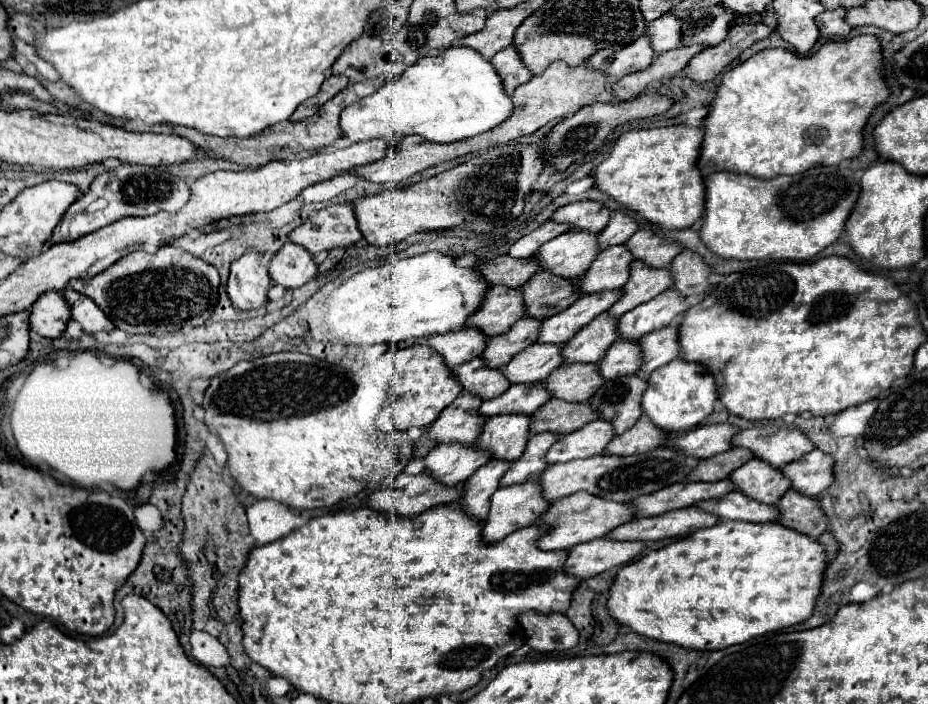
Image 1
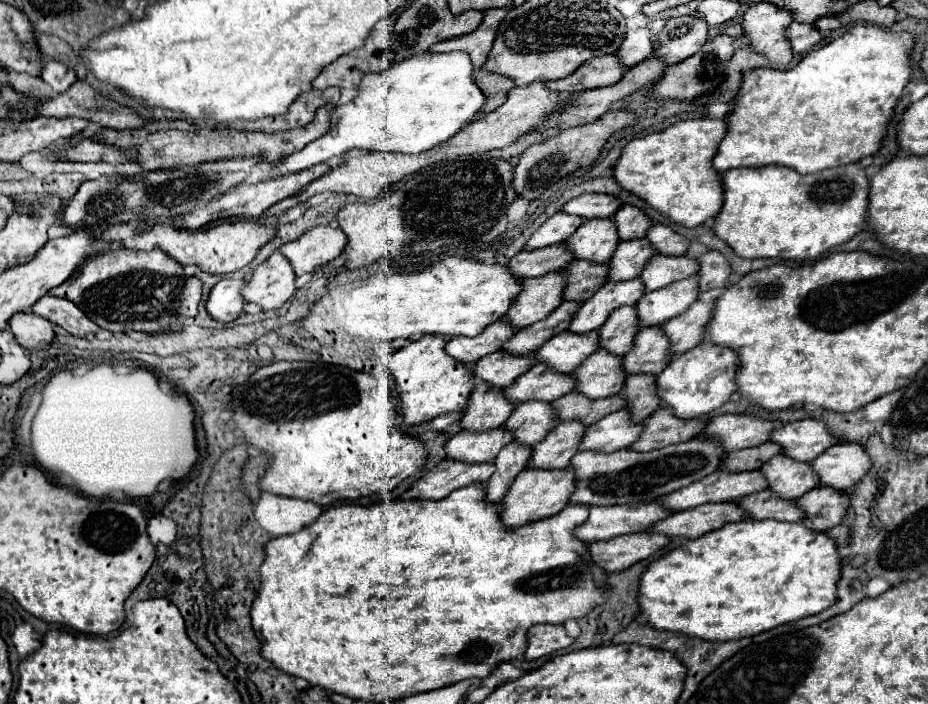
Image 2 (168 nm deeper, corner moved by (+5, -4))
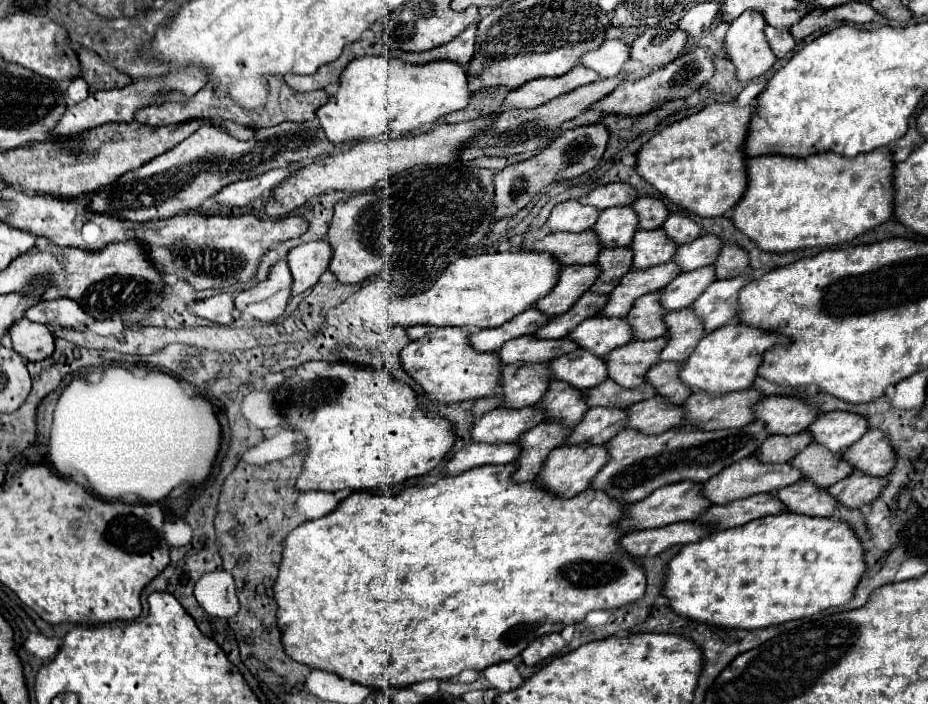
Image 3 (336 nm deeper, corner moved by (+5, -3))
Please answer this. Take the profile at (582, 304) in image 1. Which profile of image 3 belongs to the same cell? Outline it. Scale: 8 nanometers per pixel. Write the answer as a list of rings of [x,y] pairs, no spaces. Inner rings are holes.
[[[668,261],[664,265],[656,265],[652,269],[628,271],[620,279],[620,283],[614,287],[614,291],[608,295],[608,301],[600,309],[598,317],[624,317],[624,313],[628,313],[628,309],[632,307],[632,301],[636,297],[648,295],[652,291],[660,291],[676,275],[678,275],[676,265],[672,265],[672,261]]]

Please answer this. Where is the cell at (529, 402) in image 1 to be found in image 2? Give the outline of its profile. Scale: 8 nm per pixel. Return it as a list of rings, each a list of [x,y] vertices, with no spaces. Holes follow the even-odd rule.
[[[536,364],[504,392],[510,402],[526,402],[532,398],[542,402],[554,402],[556,398],[572,392],[574,386],[576,382],[572,382],[572,374],[552,374],[548,366]]]

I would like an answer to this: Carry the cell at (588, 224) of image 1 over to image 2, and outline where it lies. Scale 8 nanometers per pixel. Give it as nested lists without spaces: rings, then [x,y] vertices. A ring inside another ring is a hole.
[[[582,194],[566,202],[562,210],[580,216],[584,220],[592,220],[592,218],[612,218],[612,214],[616,214],[620,206],[622,202],[612,194]]]

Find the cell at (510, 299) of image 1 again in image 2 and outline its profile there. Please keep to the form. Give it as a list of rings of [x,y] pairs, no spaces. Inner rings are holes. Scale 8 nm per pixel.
[[[550,272],[538,278],[526,278],[522,280],[522,292],[514,300],[506,318],[516,326],[516,330],[540,322],[548,314],[552,314],[556,306],[562,304],[562,292],[564,276],[560,272]]]

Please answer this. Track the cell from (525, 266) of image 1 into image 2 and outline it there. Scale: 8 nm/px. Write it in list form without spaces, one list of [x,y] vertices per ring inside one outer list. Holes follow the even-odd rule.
[[[560,242],[556,246],[546,246],[540,250],[522,250],[508,262],[508,268],[520,278],[534,278],[554,270],[564,270],[564,266],[568,266],[572,260],[572,252],[568,246],[564,246],[564,242]]]

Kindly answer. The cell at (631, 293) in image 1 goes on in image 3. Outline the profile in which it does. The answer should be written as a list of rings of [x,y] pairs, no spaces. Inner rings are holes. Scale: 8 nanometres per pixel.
[[[702,235],[692,243],[680,245],[676,249],[676,265],[680,267],[682,273],[686,271],[694,271],[706,265],[712,265],[712,261],[716,261],[716,253],[720,249],[720,239],[712,237],[712,235]]]

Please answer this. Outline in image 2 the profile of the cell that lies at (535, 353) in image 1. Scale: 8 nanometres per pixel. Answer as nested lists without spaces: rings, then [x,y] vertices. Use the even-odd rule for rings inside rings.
[[[564,330],[550,338],[540,350],[534,352],[538,362],[546,362],[556,372],[572,372],[584,358],[596,352],[596,330],[588,334],[570,334]]]

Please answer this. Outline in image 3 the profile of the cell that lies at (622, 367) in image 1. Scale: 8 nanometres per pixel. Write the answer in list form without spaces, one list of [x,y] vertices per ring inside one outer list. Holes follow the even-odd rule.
[[[688,309],[666,313],[664,323],[668,343],[660,351],[660,359],[682,363],[684,357],[688,357],[688,353],[692,353],[692,349],[696,347],[696,341],[704,337],[704,333],[700,333],[700,323],[692,317],[692,313],[688,313]]]

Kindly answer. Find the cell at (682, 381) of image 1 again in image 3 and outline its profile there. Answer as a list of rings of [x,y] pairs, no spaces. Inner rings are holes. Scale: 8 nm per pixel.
[[[744,325],[720,327],[716,333],[708,333],[700,339],[692,355],[684,361],[678,377],[694,393],[704,391],[708,395],[726,395],[750,389],[756,379],[756,365],[760,365],[760,353],[764,353],[768,345],[772,345],[768,333],[756,333],[756,329],[744,329]]]

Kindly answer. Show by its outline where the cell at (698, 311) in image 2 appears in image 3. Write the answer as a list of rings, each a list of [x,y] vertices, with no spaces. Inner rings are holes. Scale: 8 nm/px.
[[[734,277],[724,281],[714,281],[706,287],[706,291],[692,303],[692,311],[704,323],[704,331],[712,333],[722,325],[734,323],[736,319],[736,293],[750,279]]]

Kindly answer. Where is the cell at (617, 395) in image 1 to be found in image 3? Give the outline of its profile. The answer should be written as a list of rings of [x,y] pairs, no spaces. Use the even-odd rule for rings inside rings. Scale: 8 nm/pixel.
[[[660,361],[648,369],[644,381],[650,383],[656,389],[656,393],[664,397],[668,403],[680,405],[686,401],[690,393],[688,389],[684,389],[684,385],[680,385],[680,379],[676,377],[678,371],[680,371],[680,363]]]

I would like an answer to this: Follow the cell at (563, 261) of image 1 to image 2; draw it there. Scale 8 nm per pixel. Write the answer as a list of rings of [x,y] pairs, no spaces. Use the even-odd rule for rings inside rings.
[[[610,218],[586,220],[564,244],[572,248],[576,260],[608,262],[620,244],[618,230]]]

